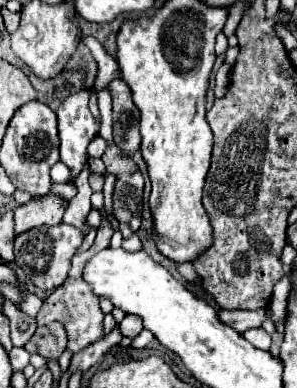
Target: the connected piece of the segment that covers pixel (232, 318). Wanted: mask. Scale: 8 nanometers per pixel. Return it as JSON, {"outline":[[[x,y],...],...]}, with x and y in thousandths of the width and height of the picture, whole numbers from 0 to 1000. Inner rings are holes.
{"outline":[[[899,794],[872,799],[737,799],[744,830],[764,840],[785,840],[805,861],[818,861],[838,845],[872,845],[886,825],[899,820]]]}

